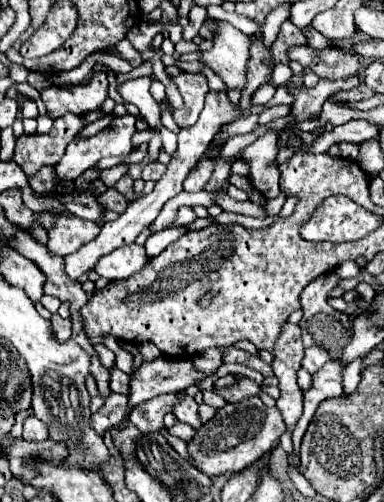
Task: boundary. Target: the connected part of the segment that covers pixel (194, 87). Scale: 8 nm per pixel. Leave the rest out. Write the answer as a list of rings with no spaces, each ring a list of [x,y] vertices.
[[[181,72],[179,76],[173,78],[173,82],[177,84],[181,96],[183,96],[183,108],[173,112],[173,120],[179,128],[189,128],[197,122],[201,110],[203,110],[203,100],[205,94],[209,90],[207,86],[207,78],[203,74],[187,74]]]

